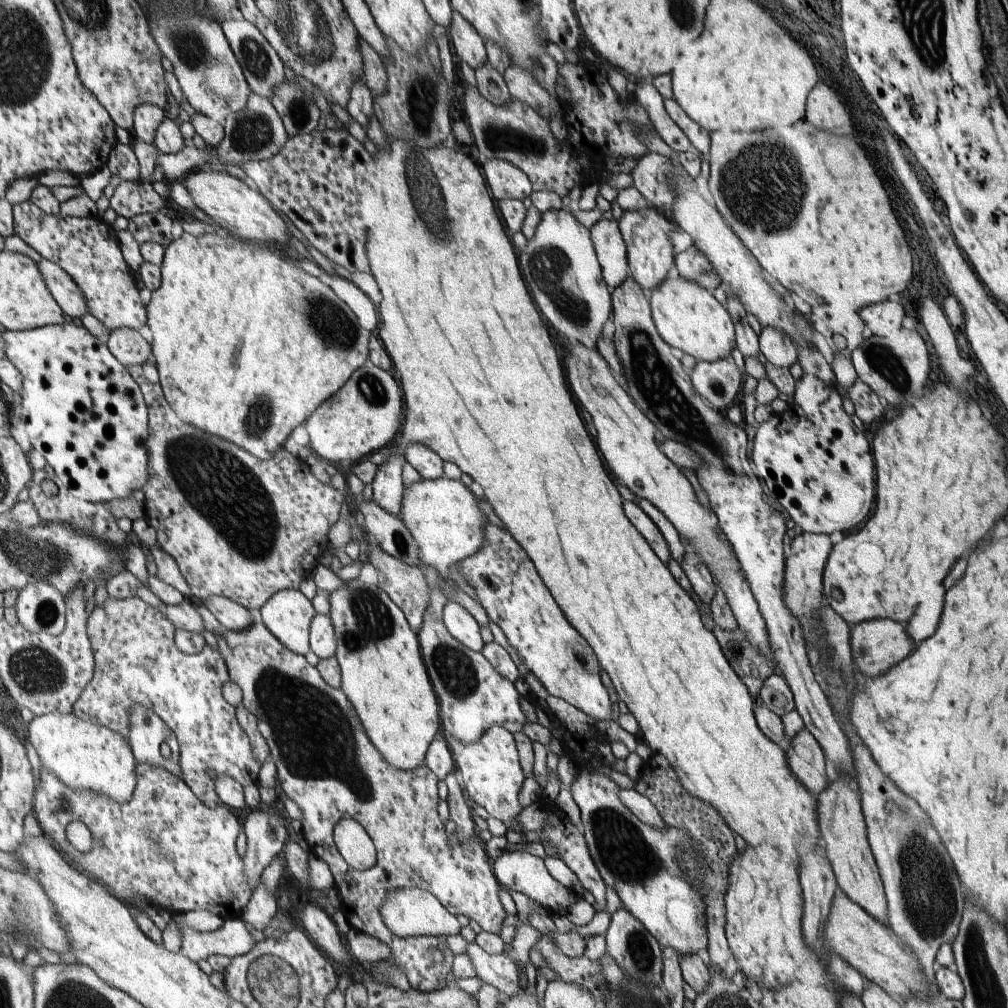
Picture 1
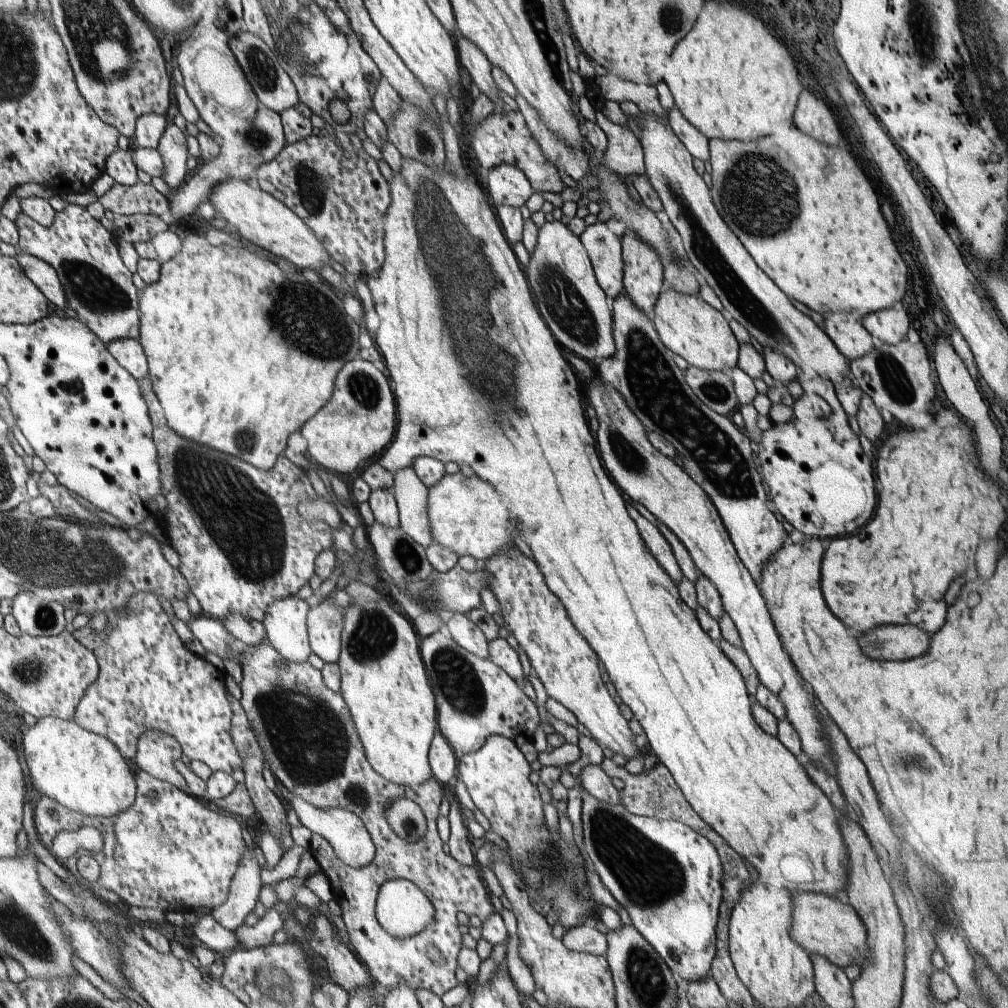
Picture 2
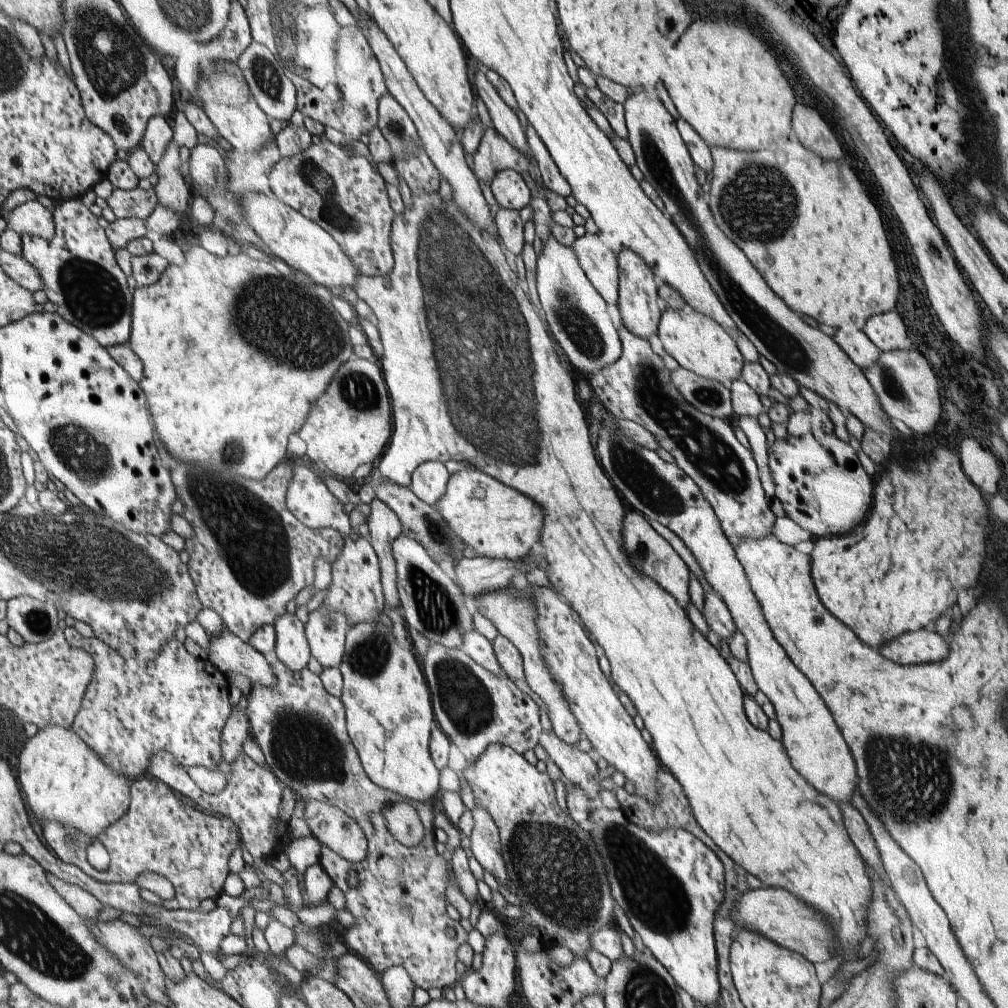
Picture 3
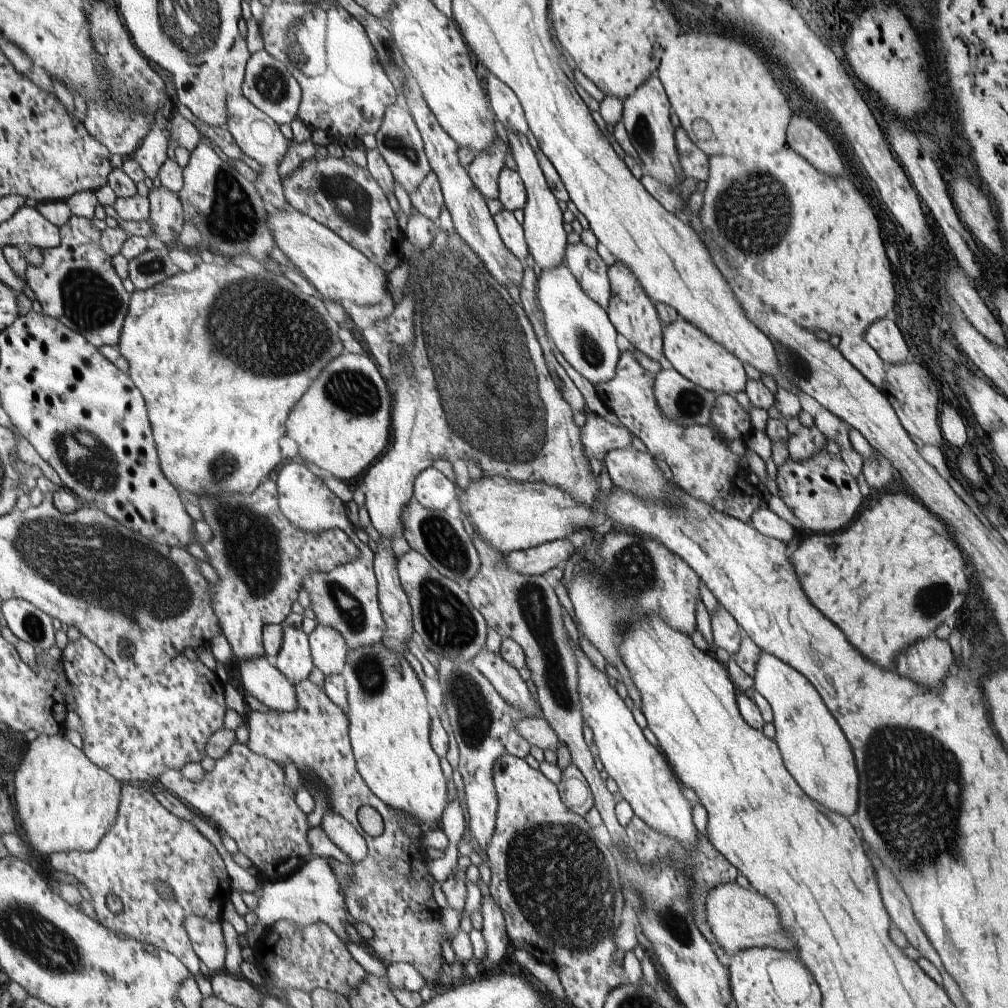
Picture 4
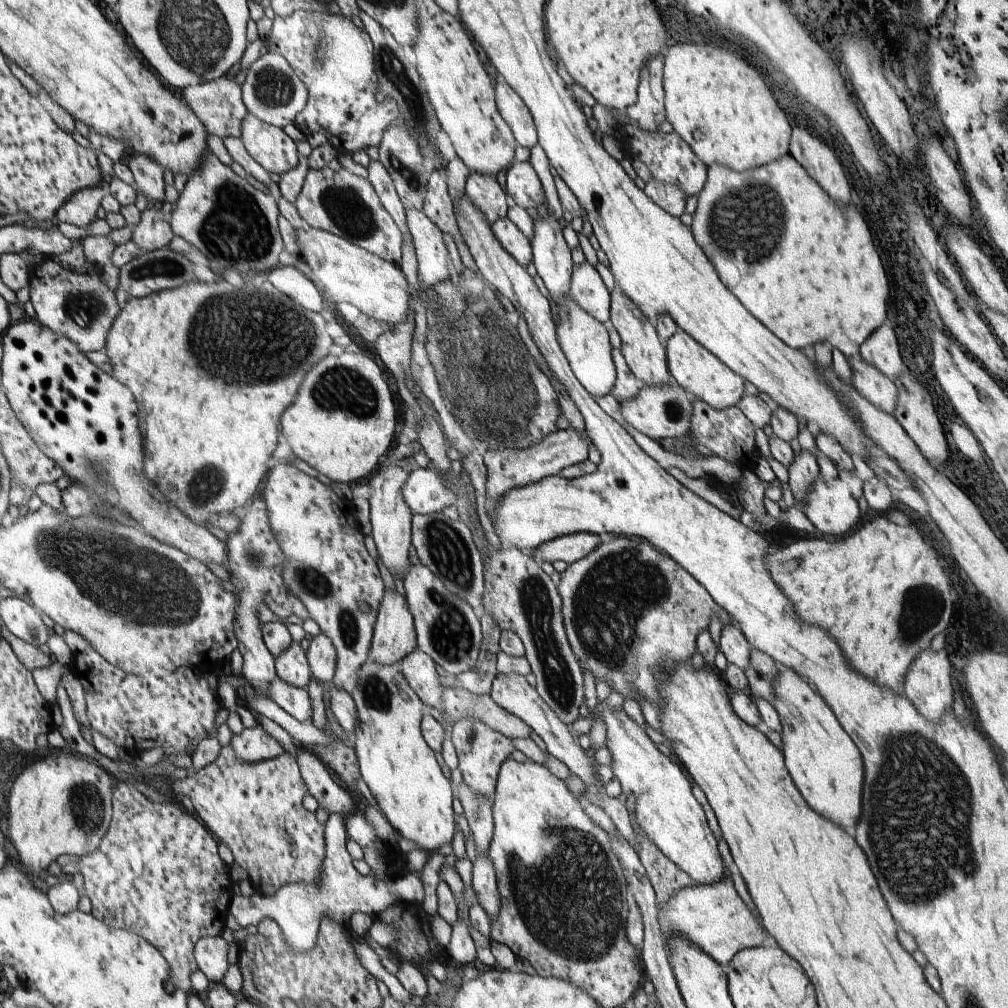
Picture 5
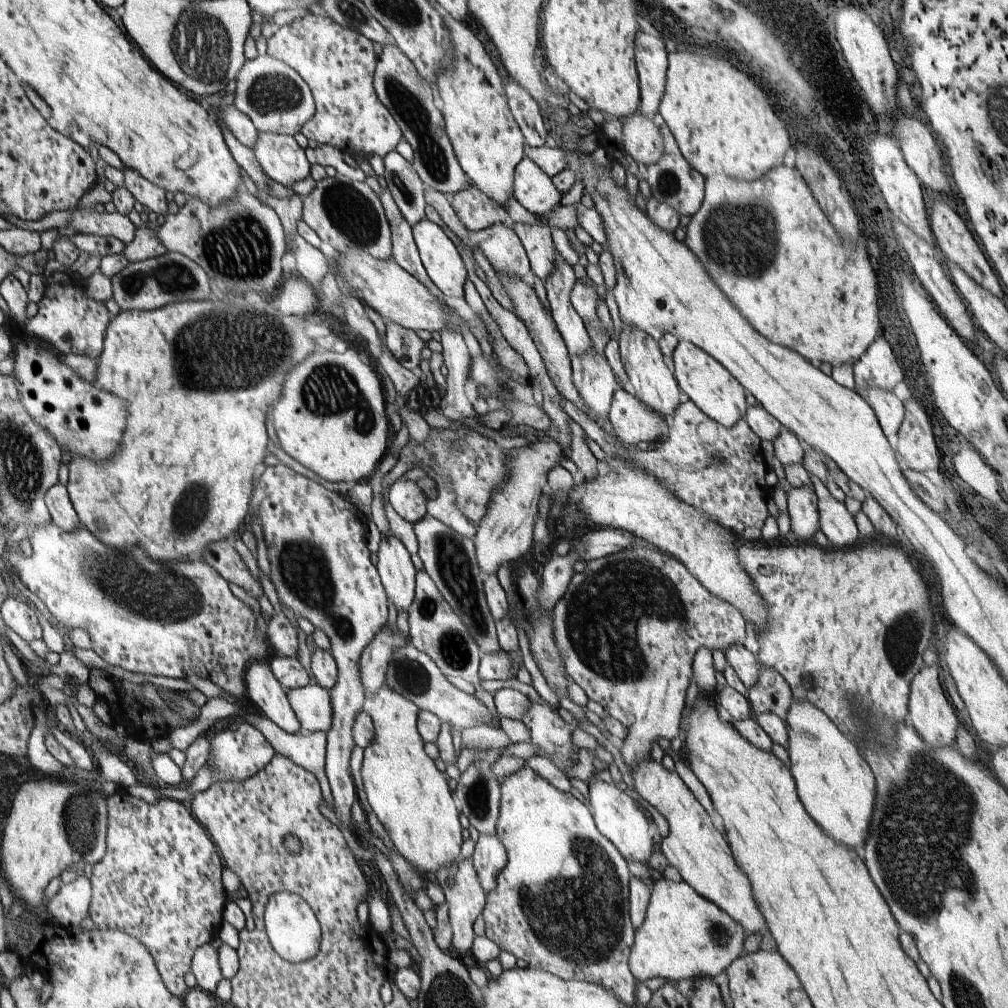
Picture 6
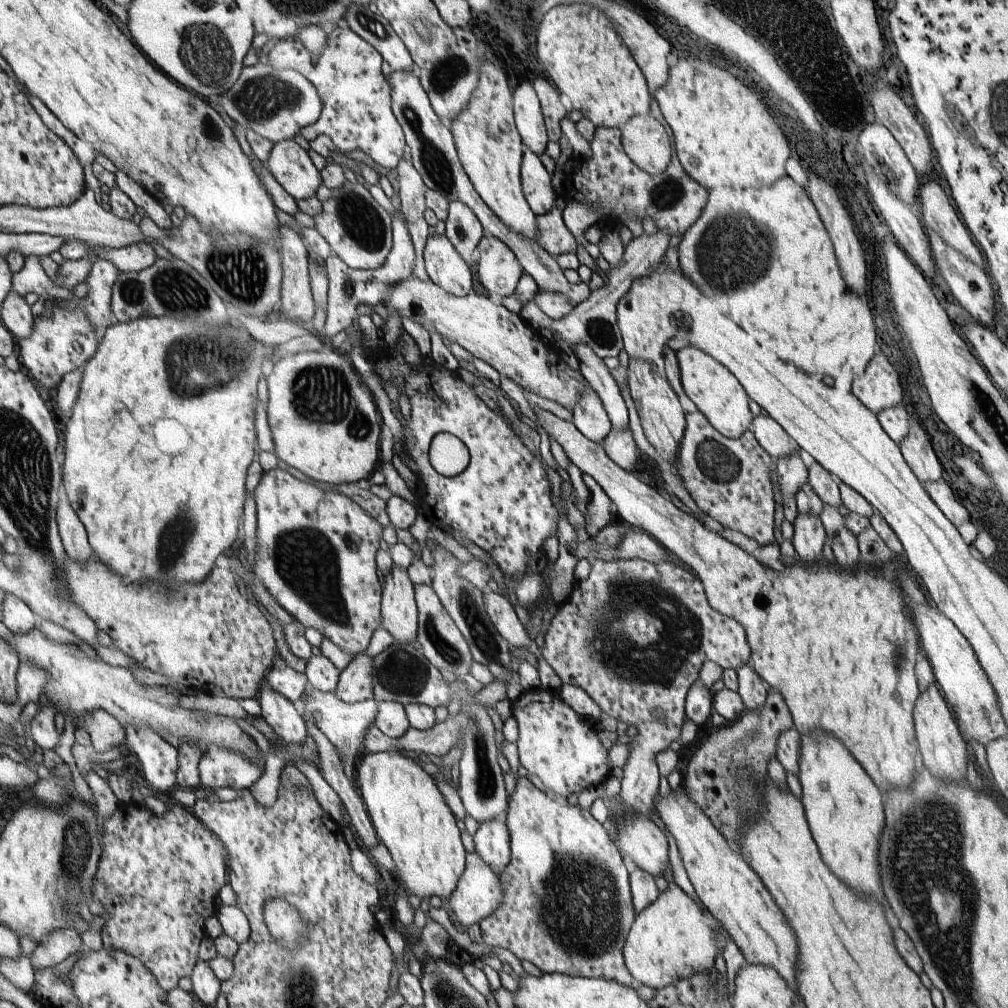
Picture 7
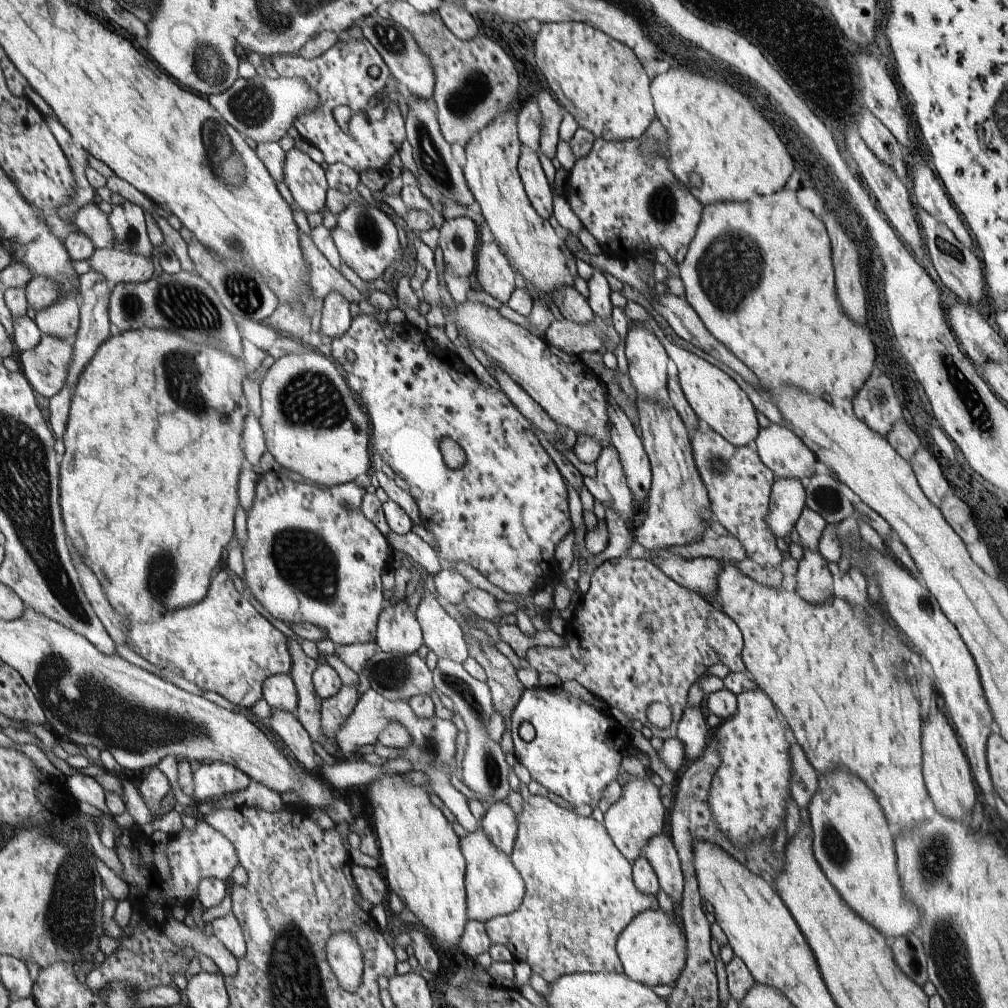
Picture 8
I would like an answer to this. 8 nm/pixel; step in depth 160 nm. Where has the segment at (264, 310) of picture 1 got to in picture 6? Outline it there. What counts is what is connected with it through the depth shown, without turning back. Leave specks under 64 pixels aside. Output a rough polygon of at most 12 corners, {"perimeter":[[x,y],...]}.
{"perimeter":[[216,298],[120,310],[68,459],[109,547],[201,560],[248,514],[304,318]]}

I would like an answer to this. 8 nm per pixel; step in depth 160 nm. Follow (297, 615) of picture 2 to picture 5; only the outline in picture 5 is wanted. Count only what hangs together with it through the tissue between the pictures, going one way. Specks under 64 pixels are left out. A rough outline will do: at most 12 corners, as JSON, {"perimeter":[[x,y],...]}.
{"perimeter":[[294,643],[275,657],[277,676],[306,688],[307,652]]}

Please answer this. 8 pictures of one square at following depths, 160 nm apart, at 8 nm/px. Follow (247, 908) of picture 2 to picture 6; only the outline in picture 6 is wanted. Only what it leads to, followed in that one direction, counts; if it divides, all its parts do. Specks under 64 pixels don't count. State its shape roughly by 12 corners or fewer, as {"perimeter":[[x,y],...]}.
{"perimeter":[[212,943],[193,954],[197,986],[214,996],[223,974]]}

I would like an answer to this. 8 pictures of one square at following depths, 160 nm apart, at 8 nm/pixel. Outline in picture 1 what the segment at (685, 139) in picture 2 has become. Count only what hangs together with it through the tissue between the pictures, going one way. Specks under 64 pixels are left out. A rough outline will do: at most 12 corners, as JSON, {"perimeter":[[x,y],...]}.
{"perimeter":[[672,96],[663,98],[668,116],[695,152],[709,154],[711,133],[694,122]]}

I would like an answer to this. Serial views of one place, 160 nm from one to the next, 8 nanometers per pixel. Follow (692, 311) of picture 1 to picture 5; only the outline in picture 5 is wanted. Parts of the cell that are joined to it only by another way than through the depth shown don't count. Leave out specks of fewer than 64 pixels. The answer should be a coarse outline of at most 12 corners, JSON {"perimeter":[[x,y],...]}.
{"perimeter":[[681,328],[664,346],[669,374],[713,409],[746,380]]}

